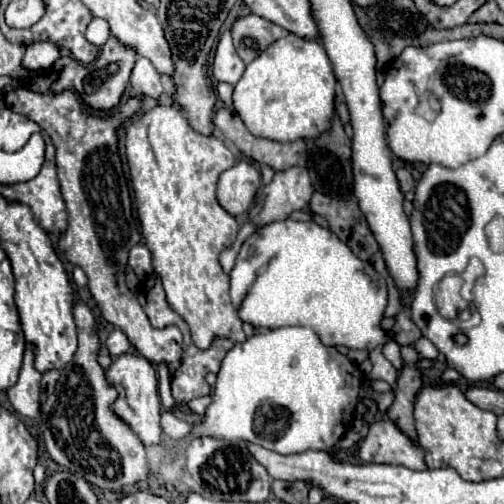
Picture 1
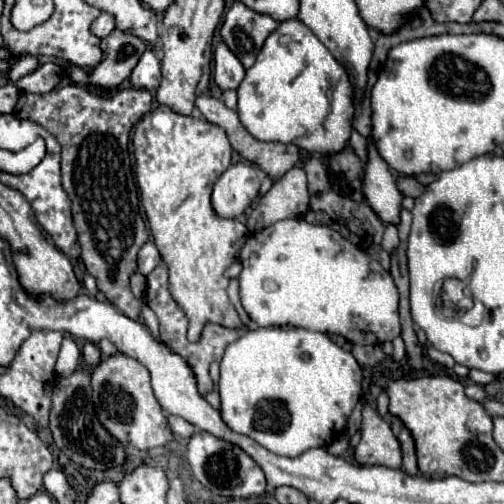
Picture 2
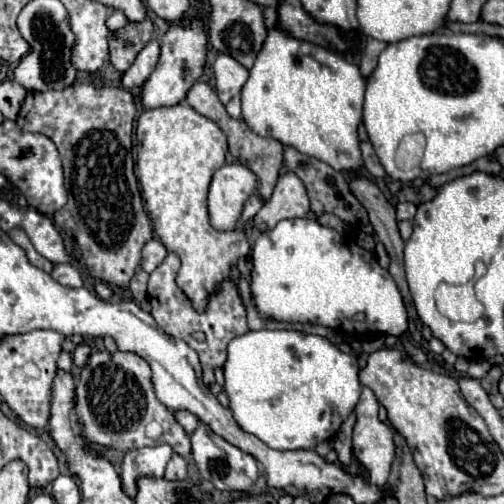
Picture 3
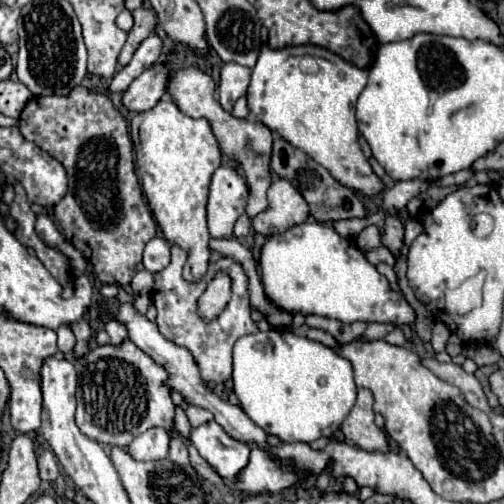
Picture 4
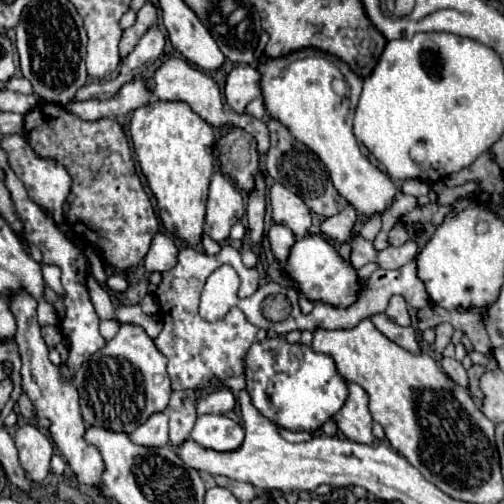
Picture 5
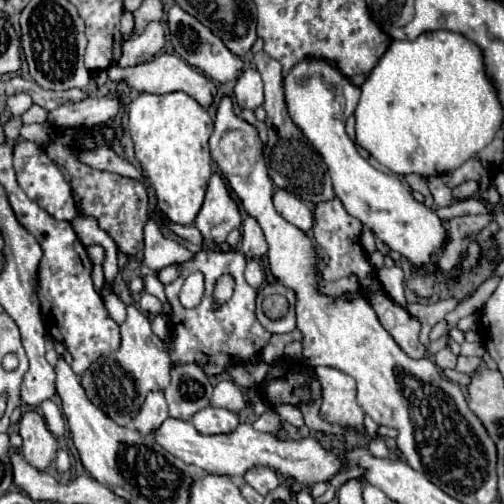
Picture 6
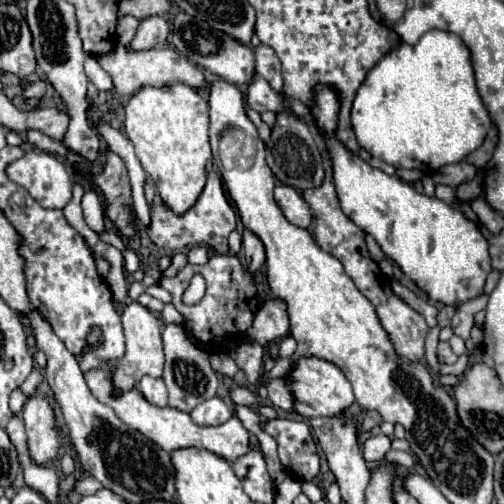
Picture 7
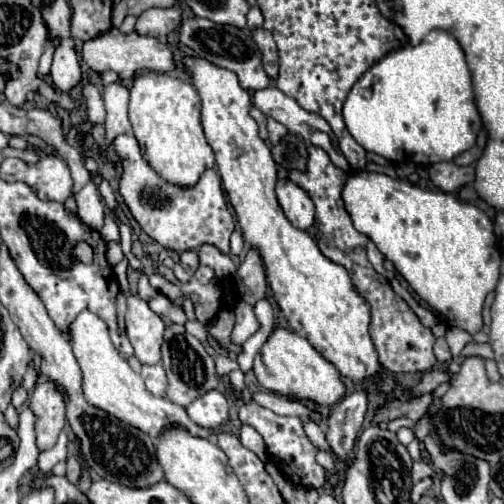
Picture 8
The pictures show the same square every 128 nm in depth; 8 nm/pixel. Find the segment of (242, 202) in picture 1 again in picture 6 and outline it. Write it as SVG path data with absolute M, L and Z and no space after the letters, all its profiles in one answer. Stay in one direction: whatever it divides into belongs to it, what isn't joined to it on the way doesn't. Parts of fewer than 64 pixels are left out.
M214 174L208 182L204 204L194 218L194 226L202 232L202 238L210 246L226 242L230 230L240 228L242 216L236 202L230 198L226 182L220 174Z

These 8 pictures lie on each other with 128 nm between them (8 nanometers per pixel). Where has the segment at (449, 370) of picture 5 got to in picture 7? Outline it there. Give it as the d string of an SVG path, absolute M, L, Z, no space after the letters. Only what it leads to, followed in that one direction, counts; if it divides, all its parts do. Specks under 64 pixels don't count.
M438 342L438 360L444 364L454 364L458 360L458 356L452 352L448 342Z

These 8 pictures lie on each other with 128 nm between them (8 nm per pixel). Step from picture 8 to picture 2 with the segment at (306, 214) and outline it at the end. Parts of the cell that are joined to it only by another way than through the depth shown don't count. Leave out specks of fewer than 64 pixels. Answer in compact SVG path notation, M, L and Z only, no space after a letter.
M302 168L288 170L278 182L272 184L266 196L260 198L252 210L246 226L252 232L268 228L284 218L302 218L308 212L308 190L306 190L306 172Z

